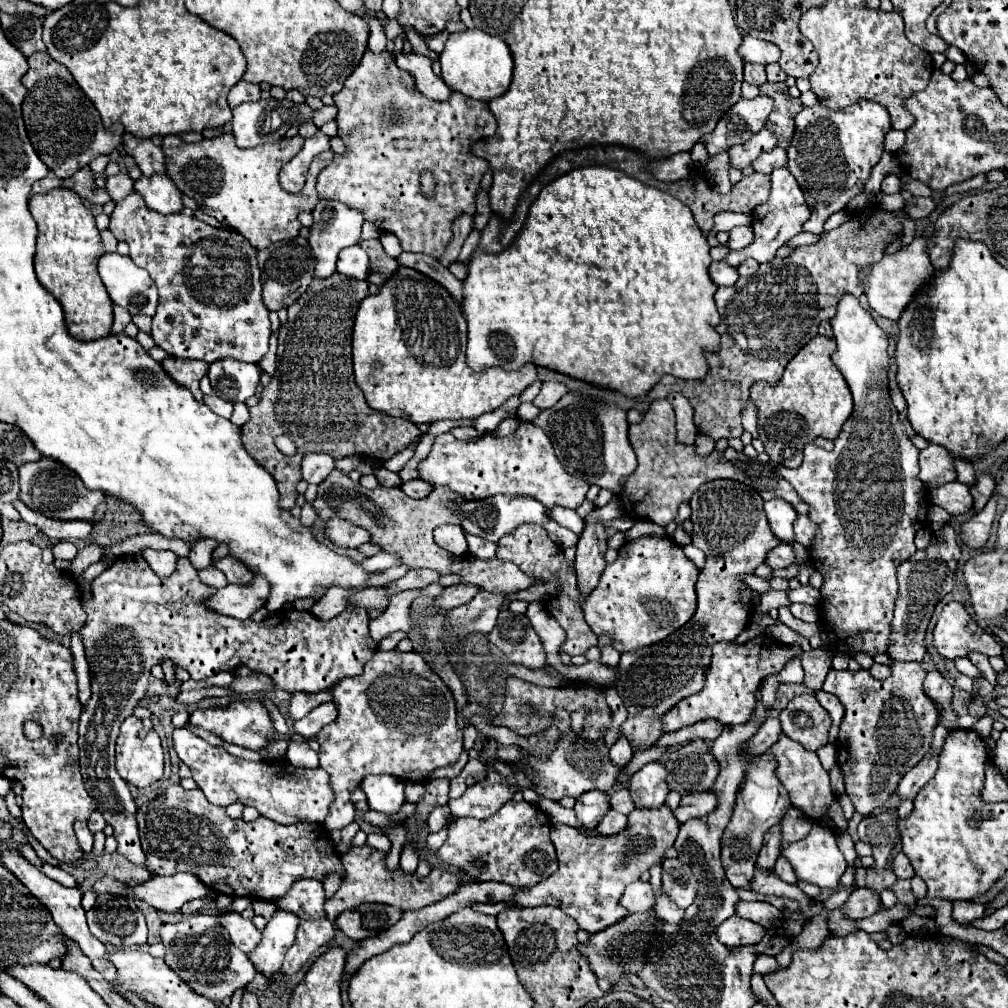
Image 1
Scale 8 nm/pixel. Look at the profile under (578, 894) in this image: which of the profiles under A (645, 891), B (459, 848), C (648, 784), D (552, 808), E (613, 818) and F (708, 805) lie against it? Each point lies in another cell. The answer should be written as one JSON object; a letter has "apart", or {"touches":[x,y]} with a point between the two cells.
{"A":{"touches":[623,894]},"B":{"touches":[556,858]},"C":{"touches":[650,807]},"D":{"touches":[568,825]},"E":{"touches":[619,832]},"F":{"touches":[674,817]}}

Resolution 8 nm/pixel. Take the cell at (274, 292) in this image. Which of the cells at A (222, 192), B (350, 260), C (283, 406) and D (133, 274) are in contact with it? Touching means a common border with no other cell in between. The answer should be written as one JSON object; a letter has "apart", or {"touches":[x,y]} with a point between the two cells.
{"A":{"touches":[278,241]},"B":"apart","C":{"touches":[303,293]},"D":"apart"}

